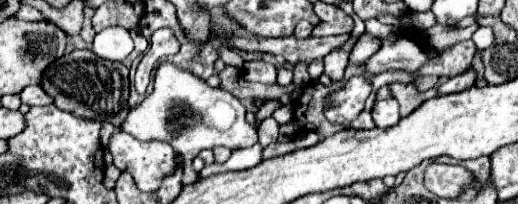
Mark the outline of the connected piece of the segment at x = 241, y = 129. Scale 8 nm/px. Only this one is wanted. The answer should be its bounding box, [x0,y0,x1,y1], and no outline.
[120,61,258,185]

